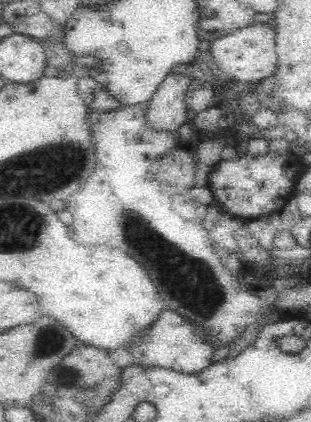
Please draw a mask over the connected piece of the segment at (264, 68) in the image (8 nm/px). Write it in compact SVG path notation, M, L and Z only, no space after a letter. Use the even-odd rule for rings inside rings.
M251 25L247 29L233 29L229 35L223 35L221 39L215 41L213 45L213 56L215 62L206 68L221 70L230 79L236 82L249 83L265 81L278 71L277 67L277 33L271 25Z

